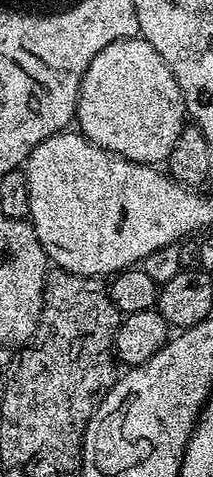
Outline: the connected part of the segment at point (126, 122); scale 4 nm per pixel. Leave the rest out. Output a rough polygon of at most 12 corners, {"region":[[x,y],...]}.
{"region":[[145,38],[90,60],[74,122],[103,150],[167,163],[186,125]]}

